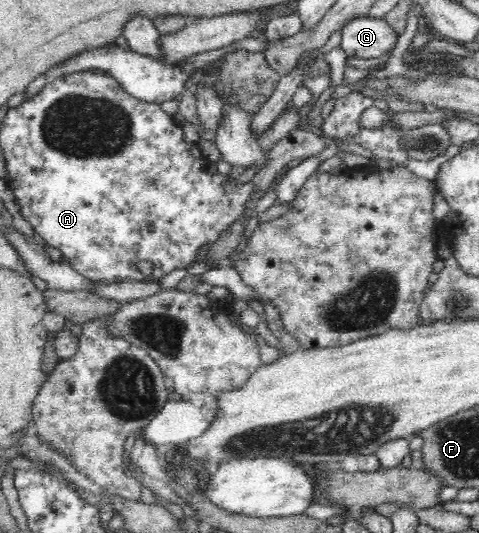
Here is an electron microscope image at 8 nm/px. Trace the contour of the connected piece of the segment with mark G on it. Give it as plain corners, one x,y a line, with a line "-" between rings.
356,16
340,31
341,47
350,58
378,58
397,43
396,31
384,17

